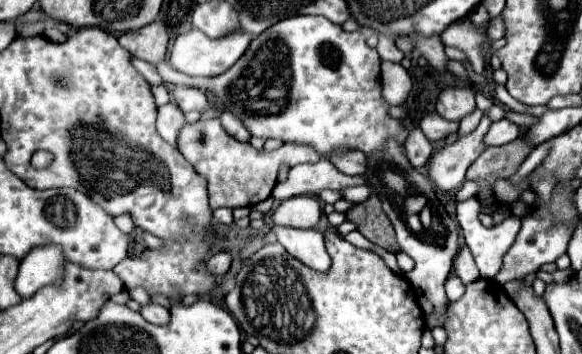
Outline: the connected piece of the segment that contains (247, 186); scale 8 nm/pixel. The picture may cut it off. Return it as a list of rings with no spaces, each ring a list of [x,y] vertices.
[[[219,119],[187,123],[179,135],[179,151],[195,167],[195,171],[205,177],[211,209],[253,207],[271,195],[281,165],[295,167],[299,163],[315,163],[321,159],[313,149],[291,143],[285,143],[271,153],[257,151],[249,143],[241,143],[227,135]]]

